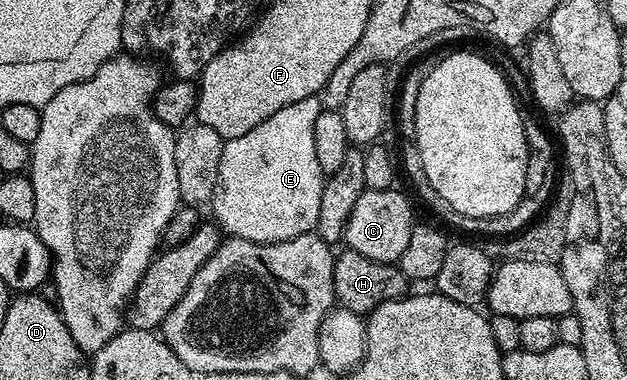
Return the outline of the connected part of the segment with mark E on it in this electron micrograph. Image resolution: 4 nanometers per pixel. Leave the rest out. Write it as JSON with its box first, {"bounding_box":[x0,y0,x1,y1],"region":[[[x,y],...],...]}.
{"bounding_box":[209,95,325,243],"region":[[[319,95],[305,97],[305,101],[293,101],[293,105],[277,109],[277,113],[261,121],[257,129],[249,129],[249,133],[241,133],[241,137],[224,142],[215,195],[209,210],[215,214],[214,222],[228,236],[254,243],[280,243],[314,232],[317,213],[321,210],[321,189],[325,178],[321,165],[317,165],[317,149],[313,145],[313,125],[320,110]]]}

